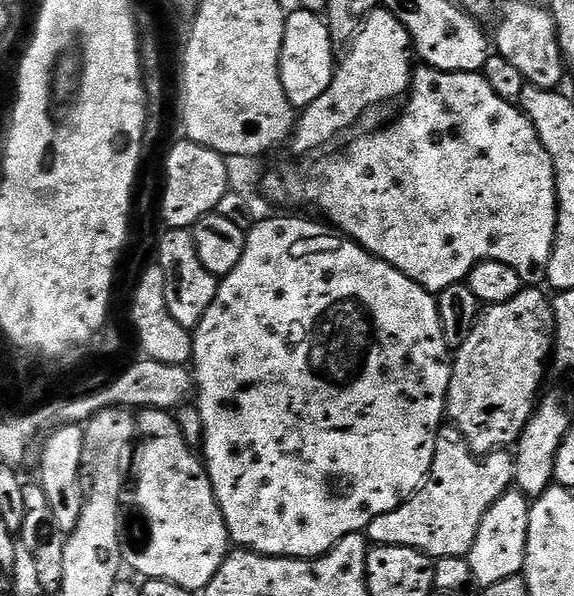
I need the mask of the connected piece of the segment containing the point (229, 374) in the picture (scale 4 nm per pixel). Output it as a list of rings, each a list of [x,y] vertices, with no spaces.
[[[276,216],[273,220],[257,219],[256,225],[247,229],[248,241],[246,242],[246,250],[242,254],[242,262],[238,262],[238,266],[234,266],[234,270],[230,270],[230,274],[220,280],[220,289],[216,291],[214,302],[210,302],[210,310],[206,310],[202,322],[198,322],[198,326],[192,332],[190,368],[194,373],[195,395],[197,397],[200,395],[198,407],[202,414],[202,430],[204,431],[202,463],[208,469],[208,477],[212,483],[216,501],[228,527],[229,541],[237,549],[256,552],[259,556],[286,556],[294,560],[310,560],[317,556],[325,556],[342,538],[363,533],[370,526],[370,522],[374,522],[374,518],[378,518],[382,514],[390,514],[390,510],[405,504],[423,486],[425,478],[428,477],[434,458],[436,434],[440,431],[442,421],[446,416],[448,387],[452,377],[454,356],[446,342],[446,334],[442,334],[442,318],[438,318],[436,296],[426,291],[422,286],[418,286],[418,282],[406,278],[406,274],[402,274],[385,260],[379,260],[376,256],[370,255],[362,245],[350,239],[349,236],[345,236],[343,232],[319,219],[317,220],[303,220],[300,216]]]

